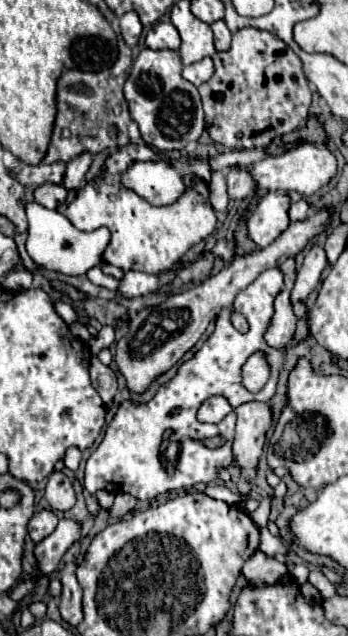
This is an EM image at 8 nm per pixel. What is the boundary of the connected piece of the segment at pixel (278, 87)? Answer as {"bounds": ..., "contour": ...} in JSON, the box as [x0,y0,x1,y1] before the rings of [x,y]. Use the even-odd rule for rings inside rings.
{"bounds":[199,27,311,149],"contour":[[[243,27],[233,35],[229,51],[213,55],[213,63],[215,75],[199,87],[199,93],[205,109],[205,127],[215,143],[229,149],[265,147],[275,137],[291,133],[297,127],[301,127],[301,123],[305,123],[311,105],[309,81],[303,73],[301,59],[281,39],[275,39],[275,35],[253,27]]]}

